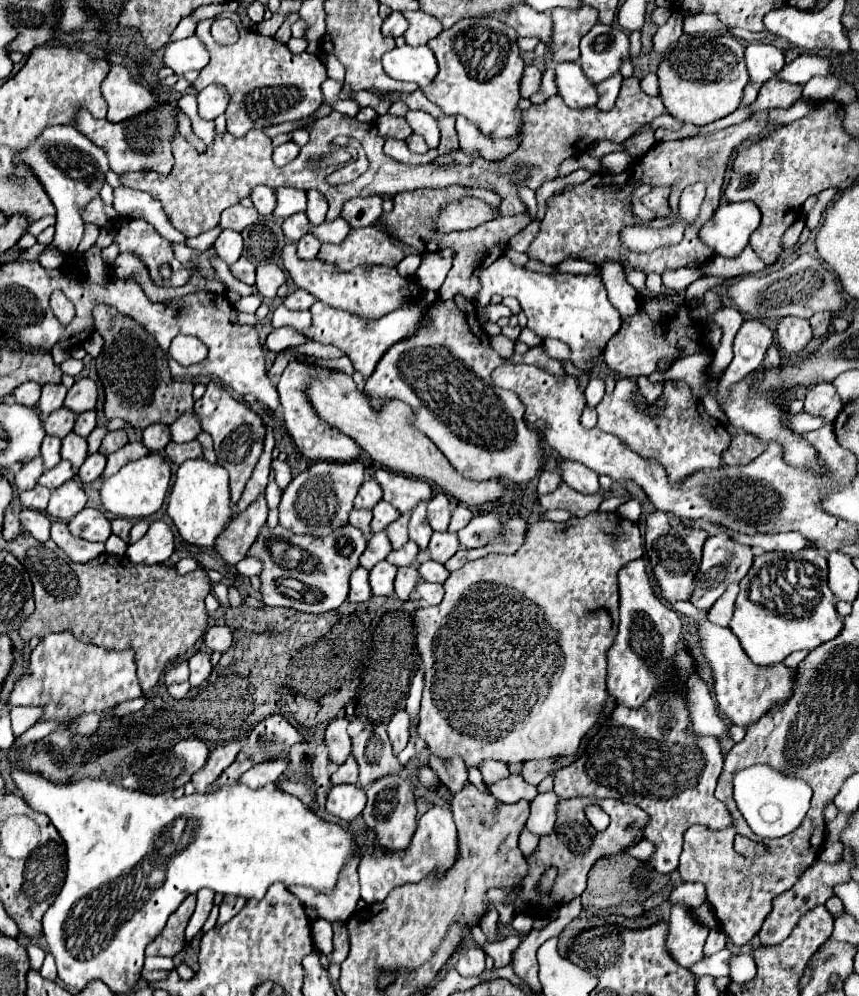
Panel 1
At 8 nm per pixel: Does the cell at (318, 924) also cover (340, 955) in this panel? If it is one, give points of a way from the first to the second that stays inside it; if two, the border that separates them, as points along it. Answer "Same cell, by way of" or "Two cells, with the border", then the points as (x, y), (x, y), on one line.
Two cells, with the border (330, 956), (333, 954), (334, 951), (334, 931), (332, 924)

